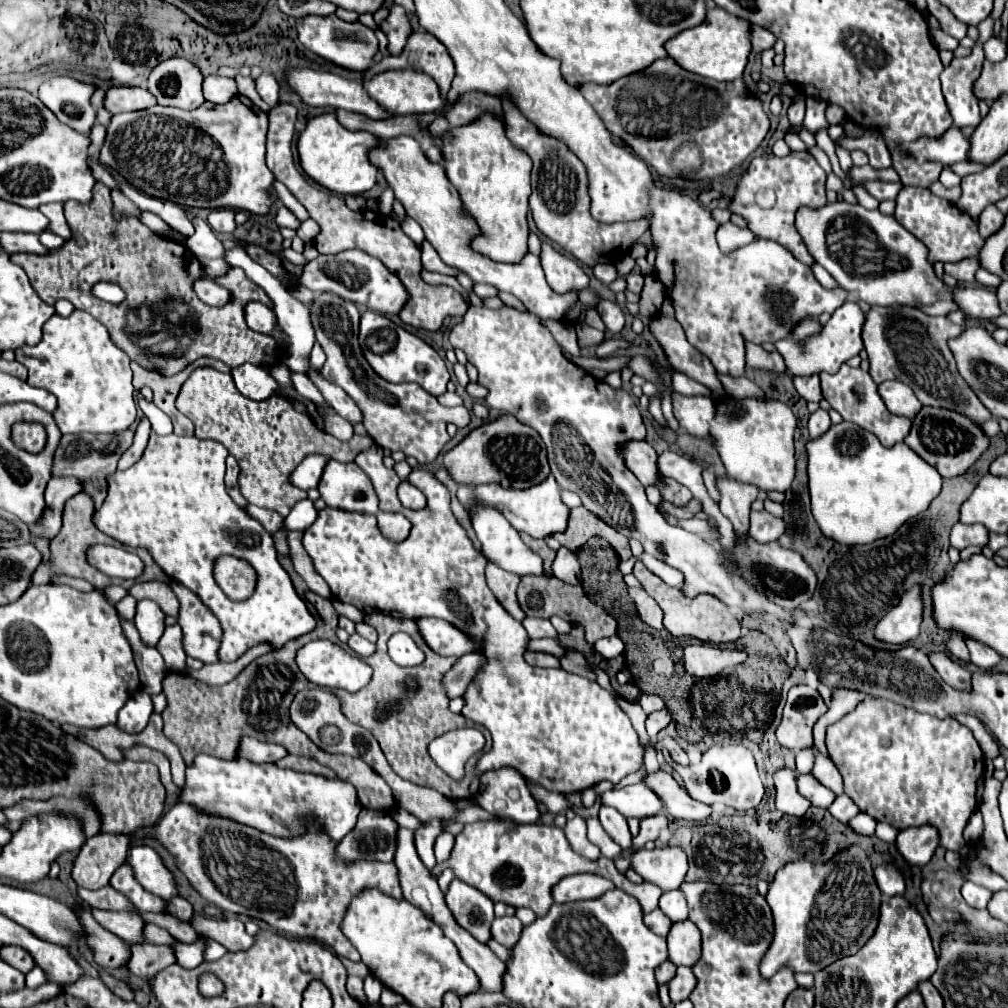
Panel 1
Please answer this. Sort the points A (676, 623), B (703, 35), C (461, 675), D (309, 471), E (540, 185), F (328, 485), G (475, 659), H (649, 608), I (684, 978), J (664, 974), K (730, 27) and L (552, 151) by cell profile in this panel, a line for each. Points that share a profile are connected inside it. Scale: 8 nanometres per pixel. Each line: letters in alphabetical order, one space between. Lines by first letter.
A
B K
C G
D
E L
F
H
I
J

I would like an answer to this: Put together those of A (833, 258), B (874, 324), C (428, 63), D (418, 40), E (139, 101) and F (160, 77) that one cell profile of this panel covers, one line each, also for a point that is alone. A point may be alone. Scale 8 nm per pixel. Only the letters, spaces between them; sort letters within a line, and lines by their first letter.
A
B
C D
E
F

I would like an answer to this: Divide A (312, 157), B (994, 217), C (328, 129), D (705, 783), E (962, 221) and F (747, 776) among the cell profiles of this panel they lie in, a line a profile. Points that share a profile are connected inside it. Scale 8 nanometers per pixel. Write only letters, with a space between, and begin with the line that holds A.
A C
B
D F
E

